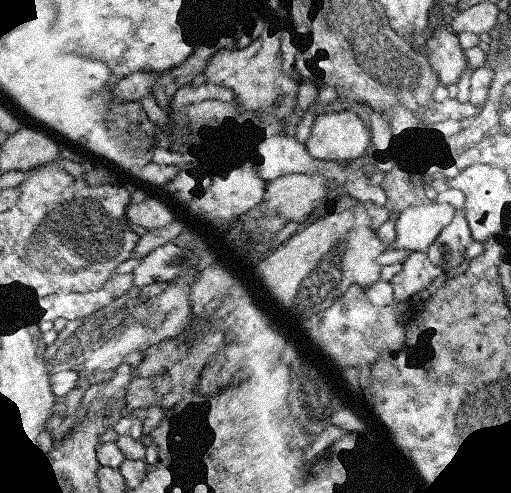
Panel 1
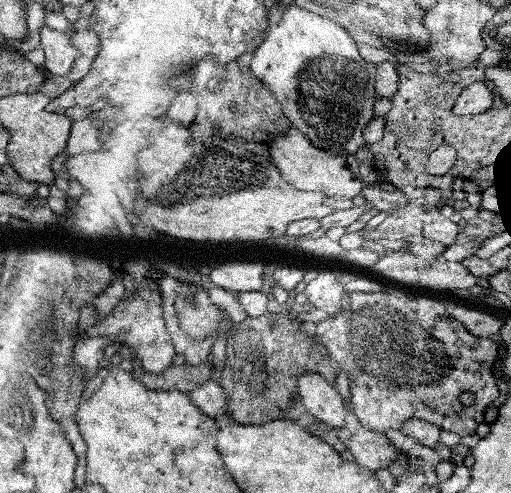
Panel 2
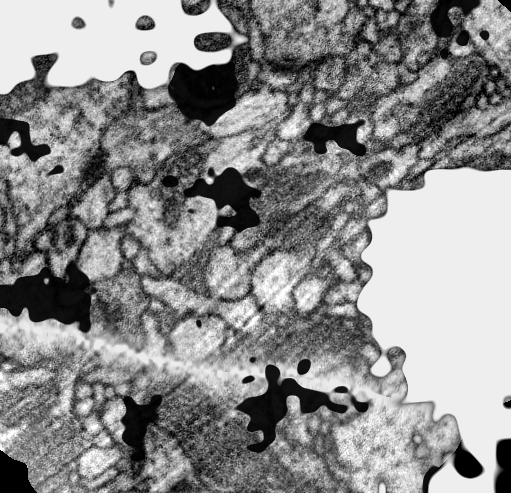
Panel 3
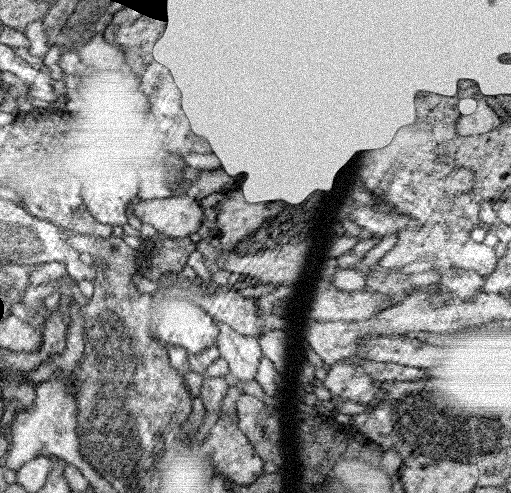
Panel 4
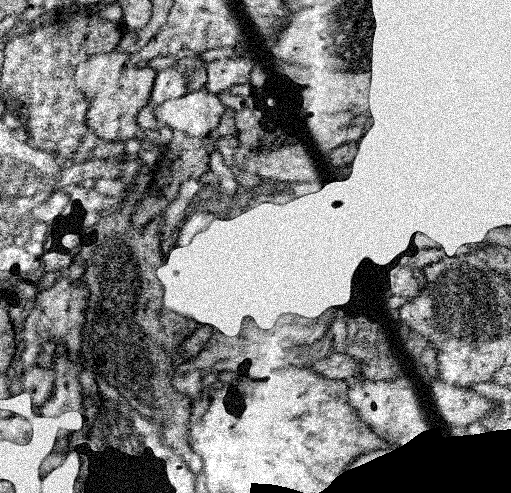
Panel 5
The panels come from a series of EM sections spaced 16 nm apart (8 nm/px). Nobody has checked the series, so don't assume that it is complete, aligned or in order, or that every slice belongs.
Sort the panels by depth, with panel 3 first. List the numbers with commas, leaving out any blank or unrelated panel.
3, 1, 5, 2, 4

